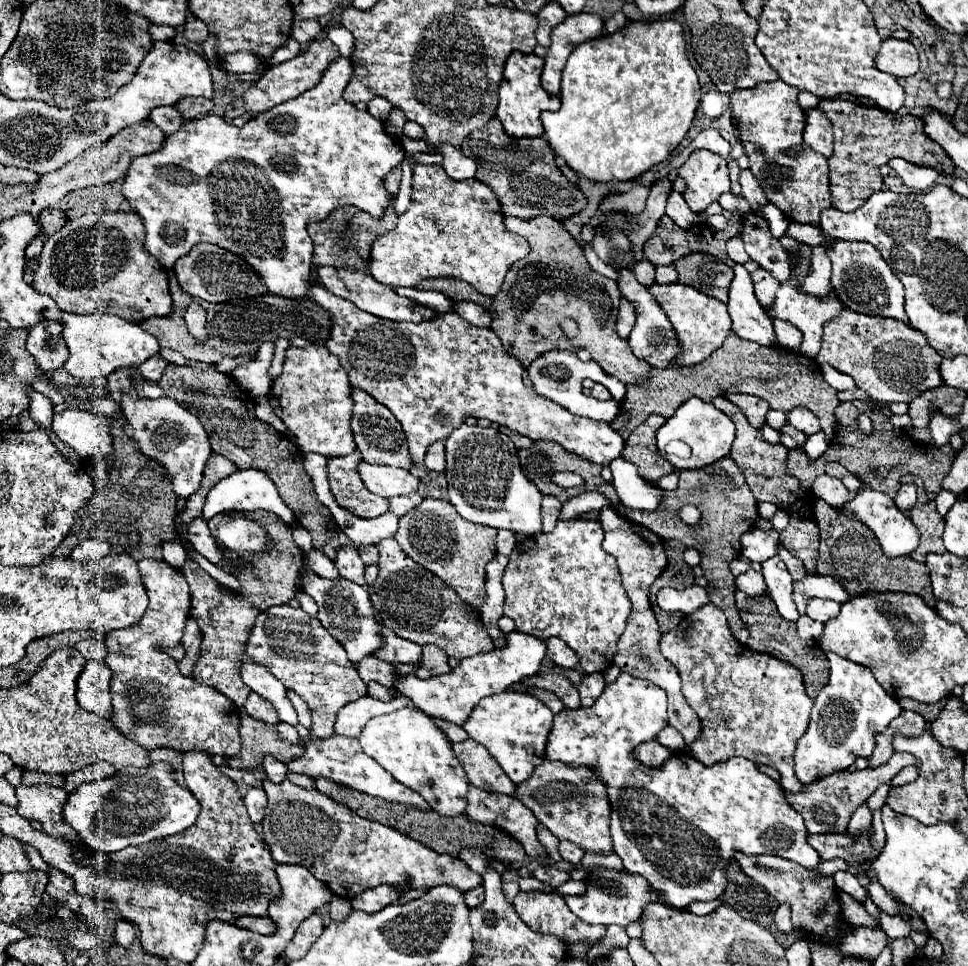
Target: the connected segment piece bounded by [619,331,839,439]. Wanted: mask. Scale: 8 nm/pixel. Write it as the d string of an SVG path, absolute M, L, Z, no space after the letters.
M729 331L725 343L717 351L713 351L707 361L685 369L655 369L647 385L627 385L627 399L623 407L631 411L631 415L629 425L623 431L619 431L619 435L627 439L629 433L637 425L641 425L651 413L671 417L675 409L687 399L699 397L703 401L711 401L713 397L723 395L723 391L749 393L761 397L769 403L771 409L781 409L785 413L797 405L803 405L815 411L815 415L821 421L821 429L825 431L825 437L833 437L833 409L839 405L839 399L835 397L835 389L823 379L819 365L801 353L783 351L783 347L779 345L763 347L753 341L743 341L733 331Z

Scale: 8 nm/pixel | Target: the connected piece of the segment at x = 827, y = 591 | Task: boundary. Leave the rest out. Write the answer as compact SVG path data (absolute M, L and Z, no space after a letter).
M825 575L803 577L801 581L795 581L795 585L793 585L793 601L795 601L801 615L805 613L805 603L811 597L833 599L833 601L843 605L847 599L851 599L851 593L843 587L843 583L839 583L837 579L825 577Z

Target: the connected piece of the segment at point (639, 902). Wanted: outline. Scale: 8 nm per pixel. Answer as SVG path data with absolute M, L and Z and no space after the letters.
M619 673L619 681L611 683L607 691L593 703L591 707L579 707L572 710L564 708L554 716L553 729L547 739L547 753L545 757L551 761L565 761L573 767L587 765L597 771L597 775L605 781L609 801L611 801L611 837L615 843L615 853L623 859L623 867L627 871L593 867L589 871L589 879L585 881L583 895L565 895L565 903L569 909L585 923L603 923L603 925L621 925L627 927L641 919L643 907L647 903L661 903L661 897L677 907L695 913L695 915L709 915L715 911L723 901L717 899L727 885L725 869L729 859L735 857L737 851L745 855L779 855L791 859L803 867L817 867L819 855L807 843L807 829L803 817L787 803L781 793L781 785L759 771L755 763L743 757L731 757L723 763L715 763L711 767L697 761L693 755L672 754L663 763L663 767L647 769L634 757L635 747L645 741L653 741L659 733L667 727L667 695L661 687L647 683L645 679L631 677L629 673Z

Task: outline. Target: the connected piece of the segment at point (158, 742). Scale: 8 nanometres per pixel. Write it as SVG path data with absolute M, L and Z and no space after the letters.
M143 559L139 573L149 591L147 615L139 625L125 627L123 631L107 633L107 665L113 671L111 699L115 727L137 745L145 749L169 747L181 753L187 751L223 751L225 733L239 733L239 707L229 703L219 691L199 685L193 677L181 675L177 661L163 653L163 647L181 643L183 627L191 611L189 583L183 573L165 561Z

